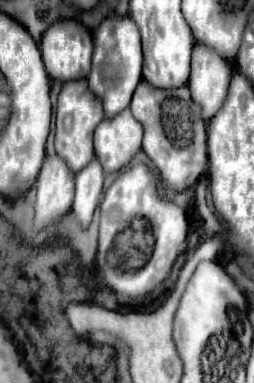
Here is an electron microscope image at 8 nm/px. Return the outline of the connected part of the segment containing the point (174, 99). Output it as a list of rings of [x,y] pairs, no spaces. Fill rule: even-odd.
[[[140,81],[132,103],[132,115],[144,125],[144,153],[154,161],[166,187],[182,191],[198,181],[206,171],[206,123],[200,117],[200,109],[192,105],[188,85],[180,89],[154,89],[148,81]]]

